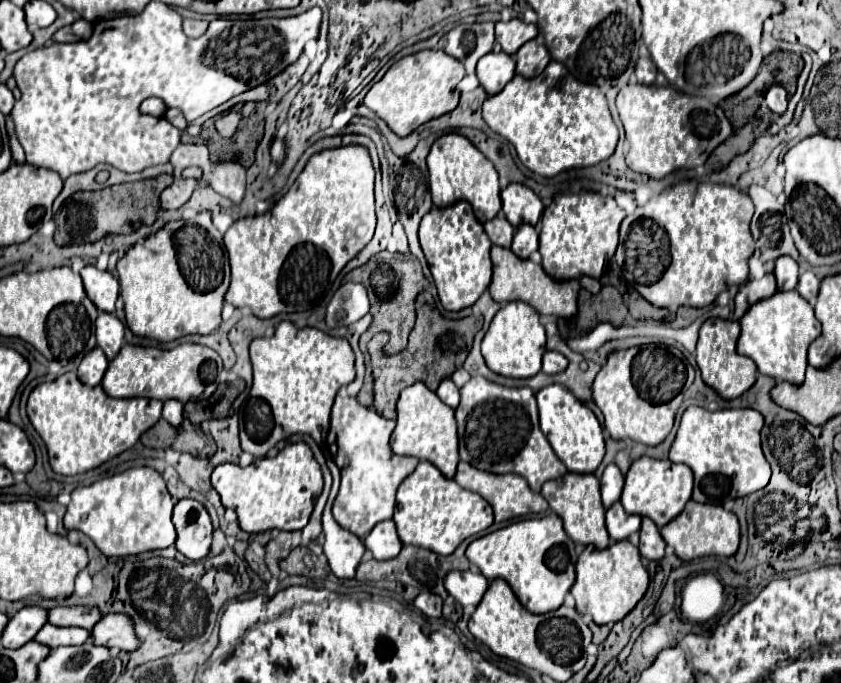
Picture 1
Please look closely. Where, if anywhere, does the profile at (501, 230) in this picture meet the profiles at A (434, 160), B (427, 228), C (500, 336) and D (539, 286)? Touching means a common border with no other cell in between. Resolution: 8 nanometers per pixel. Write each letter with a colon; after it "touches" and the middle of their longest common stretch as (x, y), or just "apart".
A: touches (492, 218)
B: touches (487, 234)
C: apart
D: touches (501, 246)

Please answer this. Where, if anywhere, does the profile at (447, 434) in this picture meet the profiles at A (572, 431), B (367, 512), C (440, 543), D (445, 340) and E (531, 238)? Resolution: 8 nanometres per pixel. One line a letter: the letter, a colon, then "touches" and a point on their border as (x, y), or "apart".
A: apart
B: touches (395, 452)
C: touches (437, 468)
D: touches (409, 386)
E: apart

